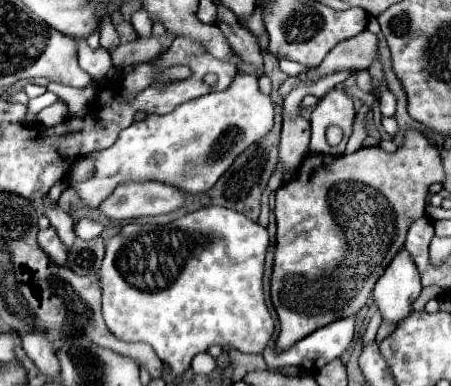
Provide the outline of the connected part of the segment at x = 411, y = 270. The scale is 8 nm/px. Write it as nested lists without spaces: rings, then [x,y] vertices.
[[[403,247],[373,287],[373,297],[383,319],[399,323],[411,313],[411,303],[421,293],[421,279],[409,251]]]

